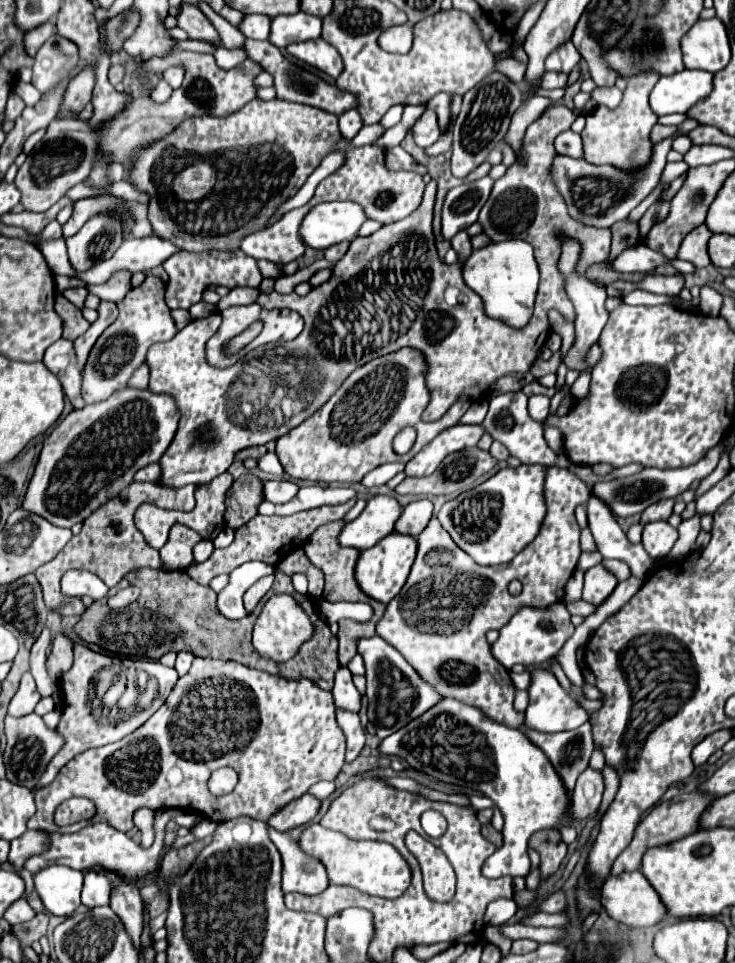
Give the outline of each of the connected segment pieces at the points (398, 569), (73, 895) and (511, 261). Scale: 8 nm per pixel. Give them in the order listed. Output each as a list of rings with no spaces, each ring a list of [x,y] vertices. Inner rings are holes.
[[[391,532],[381,542],[377,542],[373,548],[361,552],[359,562],[357,562],[359,588],[363,588],[363,592],[367,596],[371,596],[373,600],[387,604],[387,600],[393,600],[399,594],[401,586],[405,584],[409,570],[411,570],[411,564],[415,560],[415,554],[417,554],[417,540],[415,538]]]
[[[53,864],[35,872],[33,882],[47,912],[55,916],[71,916],[81,906],[79,894],[83,872]]]
[[[505,240],[473,250],[469,260],[463,264],[463,278],[465,284],[481,296],[489,318],[501,320],[511,328],[523,328],[531,320],[539,284],[539,268],[529,242]]]

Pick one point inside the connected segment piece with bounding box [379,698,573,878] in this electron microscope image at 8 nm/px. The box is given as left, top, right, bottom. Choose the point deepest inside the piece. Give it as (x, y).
(455, 743)

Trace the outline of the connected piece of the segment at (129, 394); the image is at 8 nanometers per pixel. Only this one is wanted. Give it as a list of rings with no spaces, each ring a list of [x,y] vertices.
[[[123,388],[99,404],[89,404],[81,410],[73,410],[57,428],[45,438],[33,478],[27,486],[21,508],[47,518],[51,524],[71,528],[77,522],[89,518],[99,506],[115,498],[125,486],[133,482],[139,468],[159,462],[163,452],[169,448],[179,424],[179,410],[171,396],[155,394],[149,388],[135,390]]]

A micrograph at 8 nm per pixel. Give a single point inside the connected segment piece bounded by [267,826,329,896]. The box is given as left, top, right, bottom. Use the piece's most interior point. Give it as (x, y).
(303, 873)

